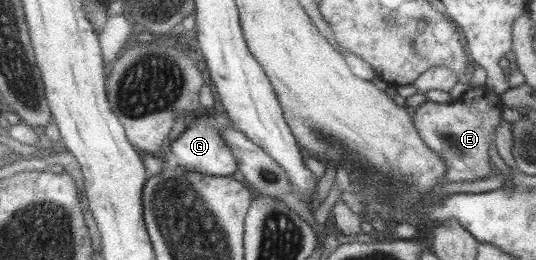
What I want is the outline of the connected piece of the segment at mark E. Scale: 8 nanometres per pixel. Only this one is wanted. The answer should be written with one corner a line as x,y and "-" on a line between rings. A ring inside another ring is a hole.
485,86
468,88
460,98
449,103
432,103
426,101
415,108
412,115
412,126
428,149
432,150
442,164
446,166
446,174
439,177
437,186
446,183
464,183
476,181
493,172
489,151
494,148
496,127
503,121
503,106
498,93

